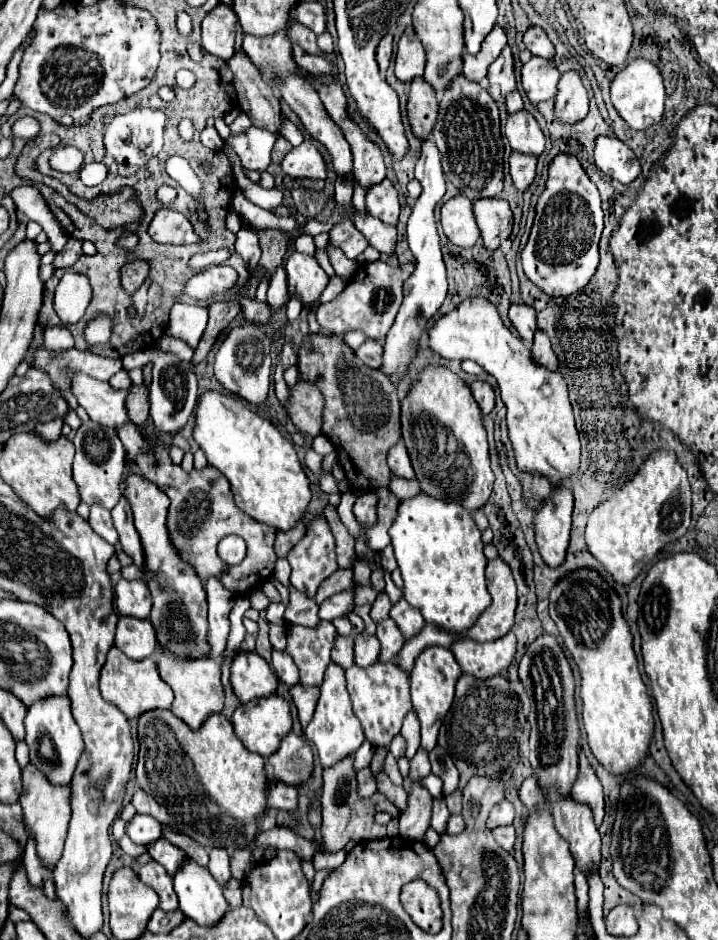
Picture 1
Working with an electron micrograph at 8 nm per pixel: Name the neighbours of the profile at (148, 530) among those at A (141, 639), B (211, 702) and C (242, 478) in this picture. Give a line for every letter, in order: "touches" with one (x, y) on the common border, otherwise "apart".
A: touches (154, 631)
B: touches (182, 656)
C: apart

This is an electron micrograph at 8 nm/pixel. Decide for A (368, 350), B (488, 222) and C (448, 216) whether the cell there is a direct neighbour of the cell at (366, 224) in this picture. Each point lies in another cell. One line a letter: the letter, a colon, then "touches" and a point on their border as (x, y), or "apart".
A: apart
B: apart
C: apart

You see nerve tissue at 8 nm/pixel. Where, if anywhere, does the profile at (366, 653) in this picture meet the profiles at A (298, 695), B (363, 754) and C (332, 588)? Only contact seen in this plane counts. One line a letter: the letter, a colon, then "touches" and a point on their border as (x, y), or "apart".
A: apart
B: apart
C: apart

